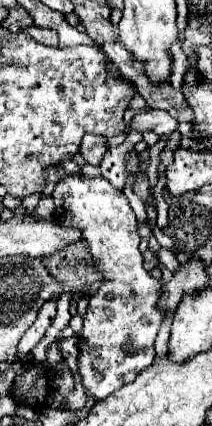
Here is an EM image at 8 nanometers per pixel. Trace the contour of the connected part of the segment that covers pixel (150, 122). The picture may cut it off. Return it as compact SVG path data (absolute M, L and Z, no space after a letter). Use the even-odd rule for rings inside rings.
M146 109L140 115L134 115L130 129L140 129L144 131L154 131L158 135L170 135L172 131L178 129L178 121L174 117L170 117L164 111L156 111L156 109Z

